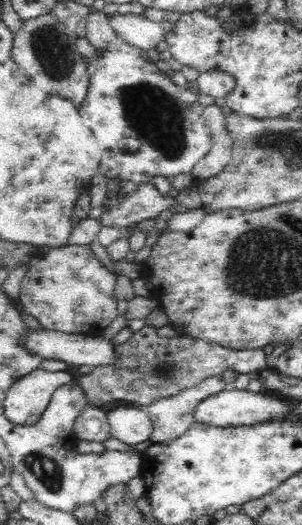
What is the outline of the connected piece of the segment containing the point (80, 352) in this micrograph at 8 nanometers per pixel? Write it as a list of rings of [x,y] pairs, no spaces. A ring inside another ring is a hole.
[[[31,331],[26,337],[26,350],[45,359],[66,361],[72,367],[98,367],[118,360],[116,346],[98,336],[82,336],[56,331]]]

